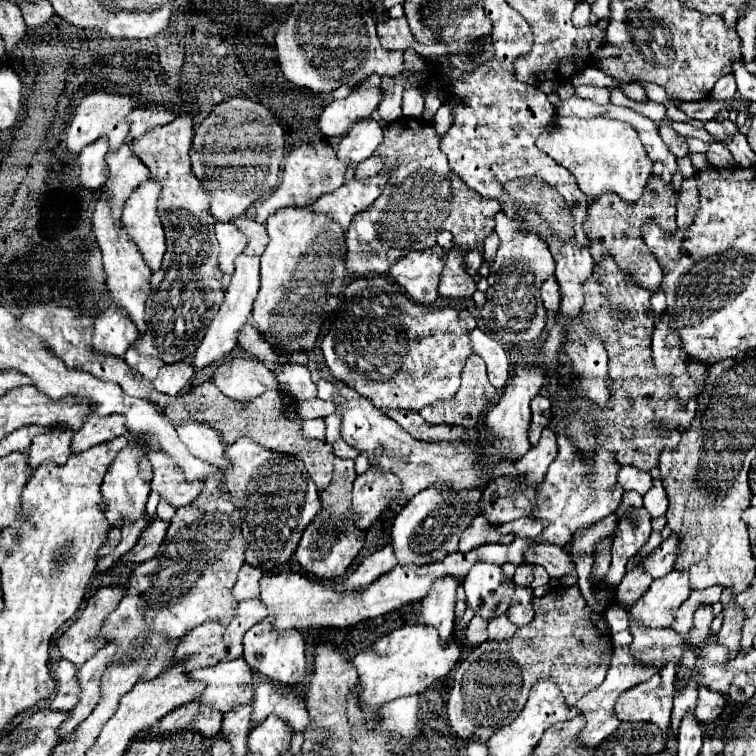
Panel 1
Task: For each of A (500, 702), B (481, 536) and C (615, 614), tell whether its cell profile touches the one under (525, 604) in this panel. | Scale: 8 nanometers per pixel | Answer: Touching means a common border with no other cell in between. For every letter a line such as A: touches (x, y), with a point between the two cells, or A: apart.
A: touches (533, 615)
B: apart
C: apart

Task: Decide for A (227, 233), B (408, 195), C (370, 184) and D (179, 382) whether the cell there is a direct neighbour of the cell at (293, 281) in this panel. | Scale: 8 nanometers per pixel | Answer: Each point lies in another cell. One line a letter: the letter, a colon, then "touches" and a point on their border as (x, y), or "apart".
A: apart
B: touches (345, 254)
C: touches (329, 216)
D: apart

